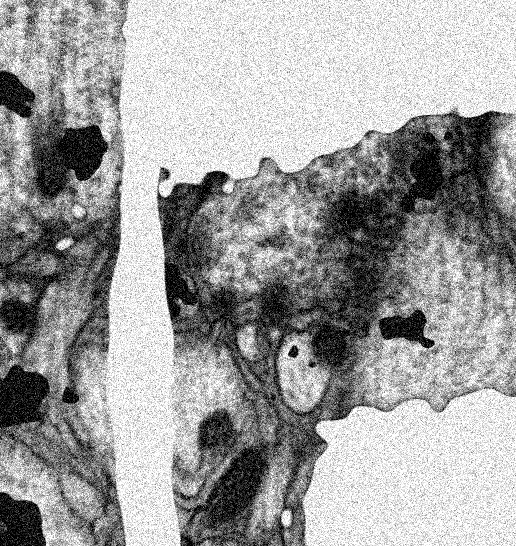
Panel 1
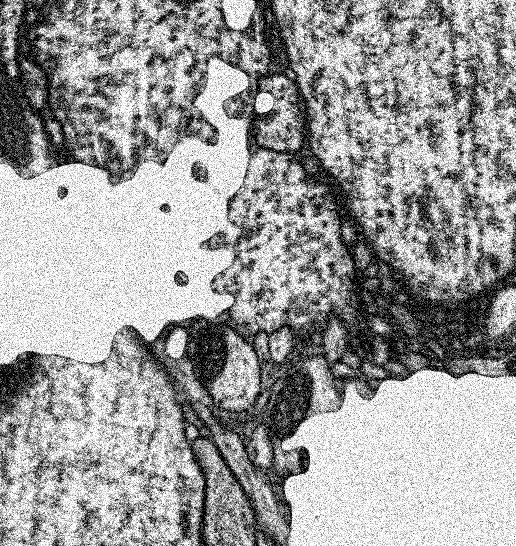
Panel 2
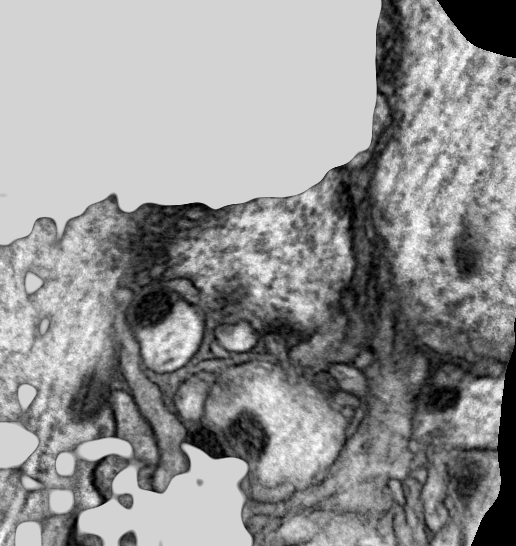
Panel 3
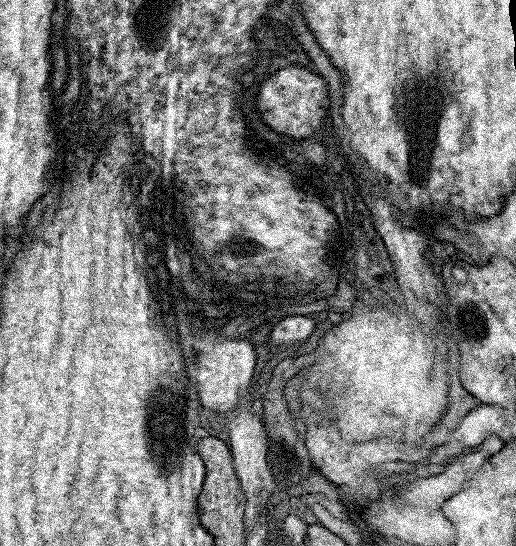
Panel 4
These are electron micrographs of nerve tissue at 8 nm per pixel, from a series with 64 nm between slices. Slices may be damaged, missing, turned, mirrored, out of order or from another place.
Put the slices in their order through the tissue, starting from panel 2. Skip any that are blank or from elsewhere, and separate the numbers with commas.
2, 3, 1, 4

